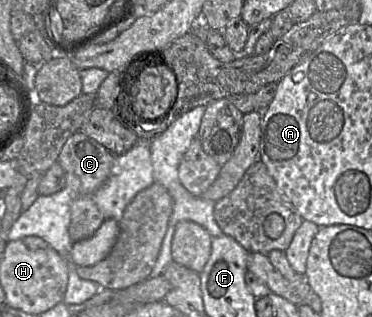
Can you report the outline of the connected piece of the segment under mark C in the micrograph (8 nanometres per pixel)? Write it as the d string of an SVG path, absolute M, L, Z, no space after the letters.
M81 131L71 135L61 149L57 163L65 173L65 188L71 196L68 232L73 243L90 238L104 221L92 195L109 177L114 159L106 147Z

